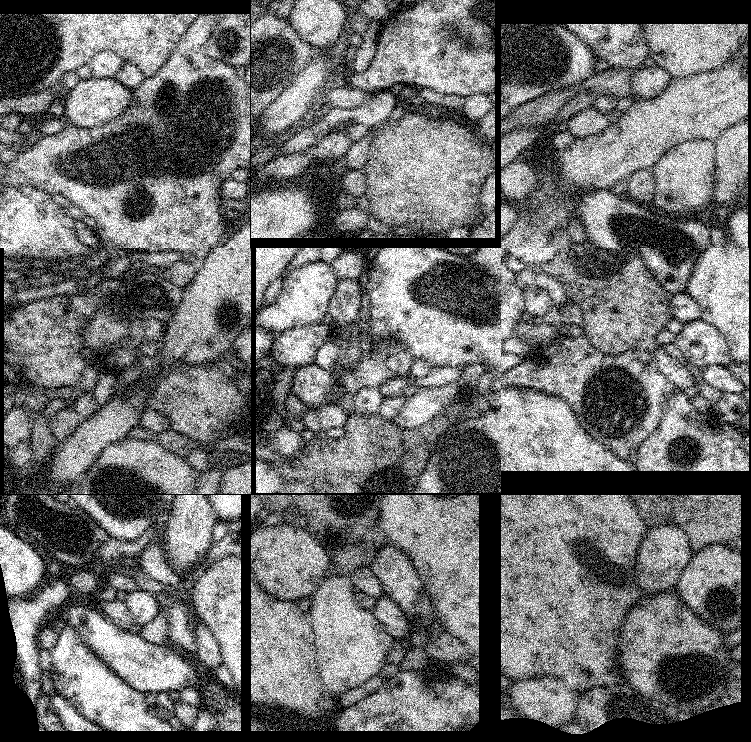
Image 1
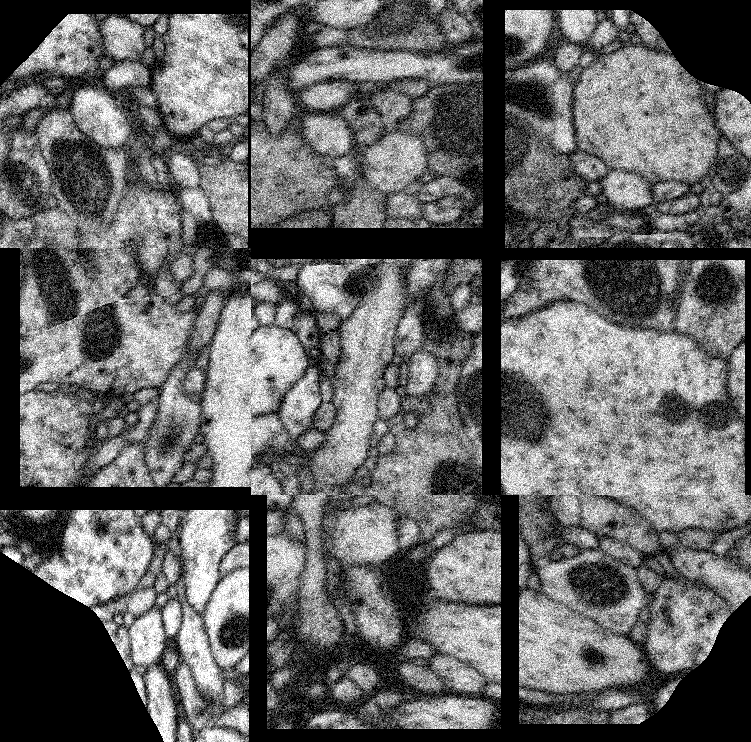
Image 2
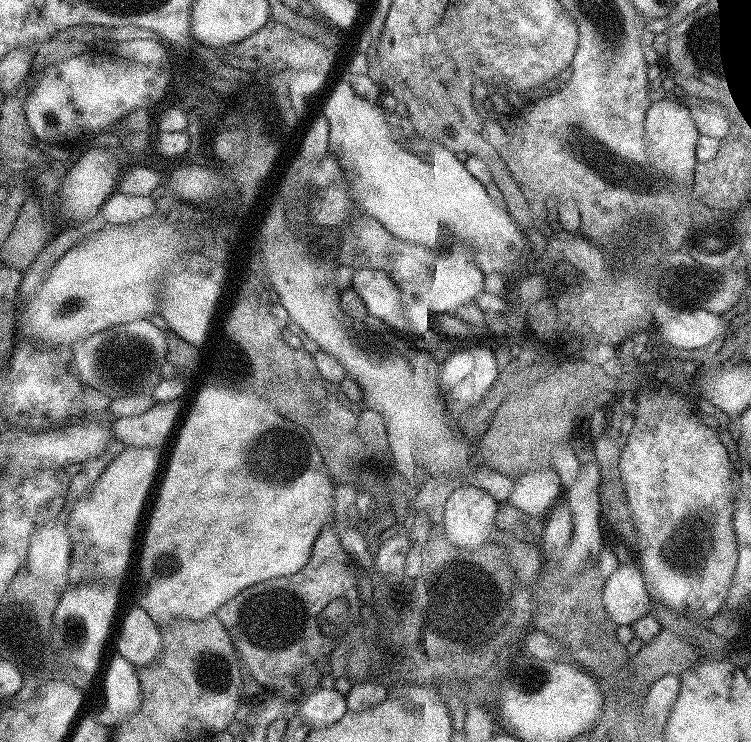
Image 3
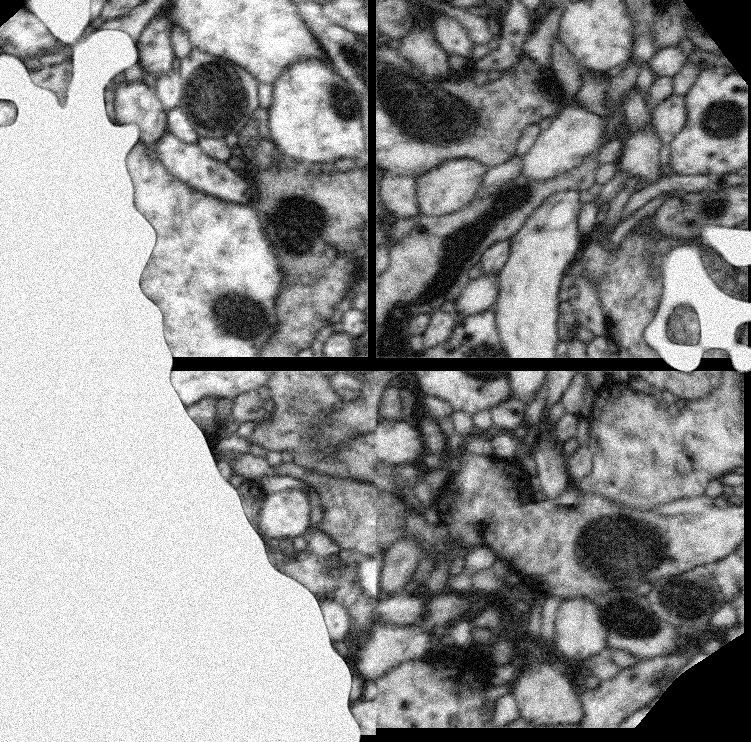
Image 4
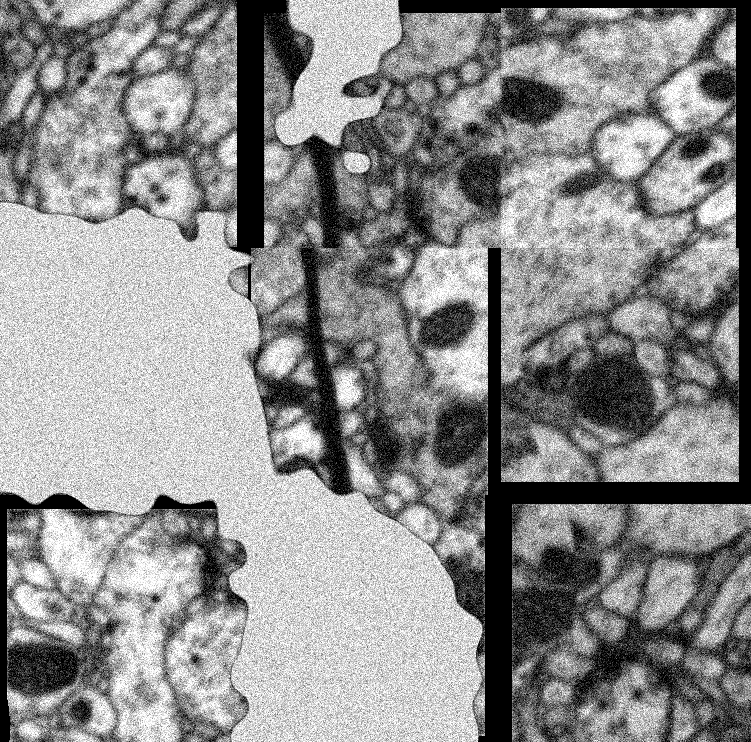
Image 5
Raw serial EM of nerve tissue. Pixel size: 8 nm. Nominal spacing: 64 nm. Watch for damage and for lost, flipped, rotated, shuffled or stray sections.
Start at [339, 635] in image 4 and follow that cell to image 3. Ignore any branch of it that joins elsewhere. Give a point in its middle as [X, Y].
[557, 532]

